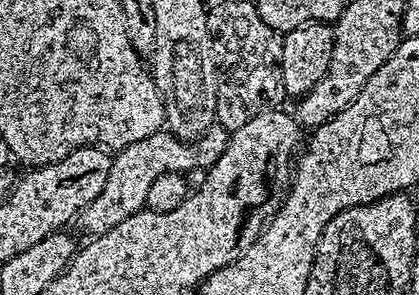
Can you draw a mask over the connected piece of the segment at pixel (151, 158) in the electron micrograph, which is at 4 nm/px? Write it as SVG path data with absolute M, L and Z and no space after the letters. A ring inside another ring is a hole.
M158 130L139 142L131 142L131 146L120 149L114 156L108 161L105 184L98 196L75 217L78 230L86 232L89 238L107 234L107 230L115 230L123 218L142 211L152 182L165 172L188 173L187 170L193 169L203 154L197 142L182 141L169 130Z

